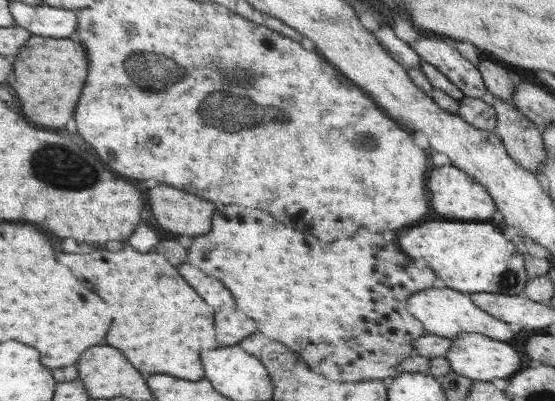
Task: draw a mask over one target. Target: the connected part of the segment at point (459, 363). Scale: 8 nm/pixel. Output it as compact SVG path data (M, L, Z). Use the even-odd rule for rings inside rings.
M473 333L460 334L451 340L452 345L445 355L451 371L474 382L491 382L493 379L510 377L512 373L518 374L522 369L520 353L512 345L508 345L508 342L496 341L491 336Z

